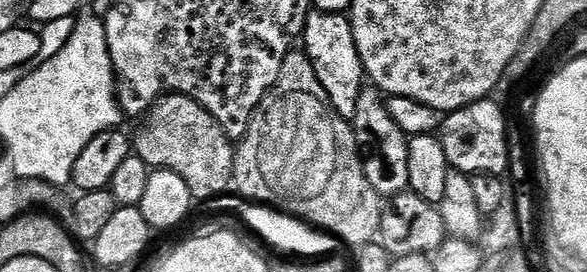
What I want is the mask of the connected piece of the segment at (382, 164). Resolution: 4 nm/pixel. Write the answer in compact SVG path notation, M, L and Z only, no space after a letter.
M364 87L357 99L357 111L351 118L351 122L358 141L360 156L363 158L363 170L370 185L381 197L392 197L406 192L409 187L409 138L393 123L384 94L374 87Z

